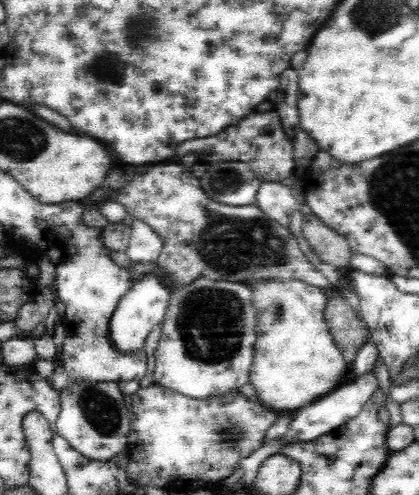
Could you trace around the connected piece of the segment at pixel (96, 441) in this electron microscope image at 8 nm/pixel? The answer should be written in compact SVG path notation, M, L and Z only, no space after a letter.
M70 381L61 389L61 410L57 417L57 432L84 457L96 461L108 461L127 449L127 437L131 428L130 412L117 382Z

